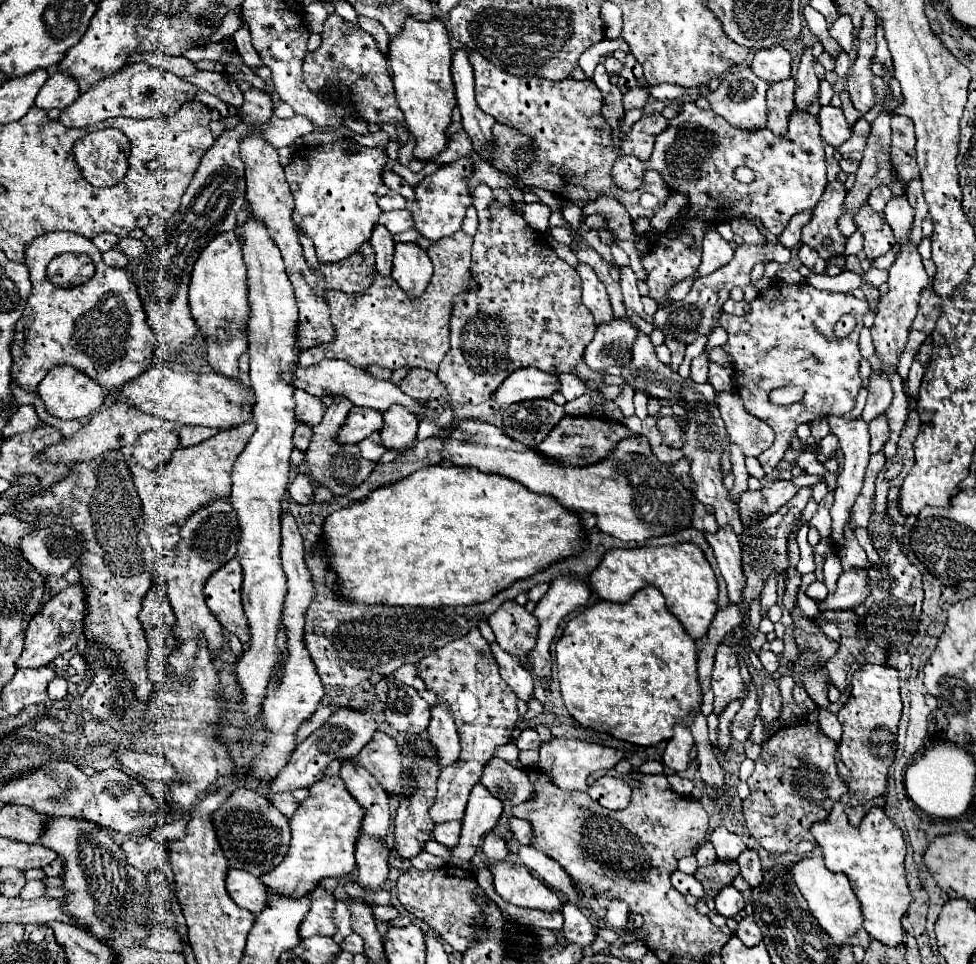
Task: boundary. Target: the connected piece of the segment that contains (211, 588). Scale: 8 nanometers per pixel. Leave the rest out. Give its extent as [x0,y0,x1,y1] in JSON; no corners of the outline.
[203,555,249,643]

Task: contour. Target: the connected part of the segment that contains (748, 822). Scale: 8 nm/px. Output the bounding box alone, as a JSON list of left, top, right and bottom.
[743,723,847,853]

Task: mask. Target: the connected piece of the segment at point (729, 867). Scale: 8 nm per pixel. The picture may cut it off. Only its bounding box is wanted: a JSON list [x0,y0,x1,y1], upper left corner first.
[695,861,739,897]

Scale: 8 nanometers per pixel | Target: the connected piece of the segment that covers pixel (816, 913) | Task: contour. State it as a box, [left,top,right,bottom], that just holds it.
[789,857,871,947]

